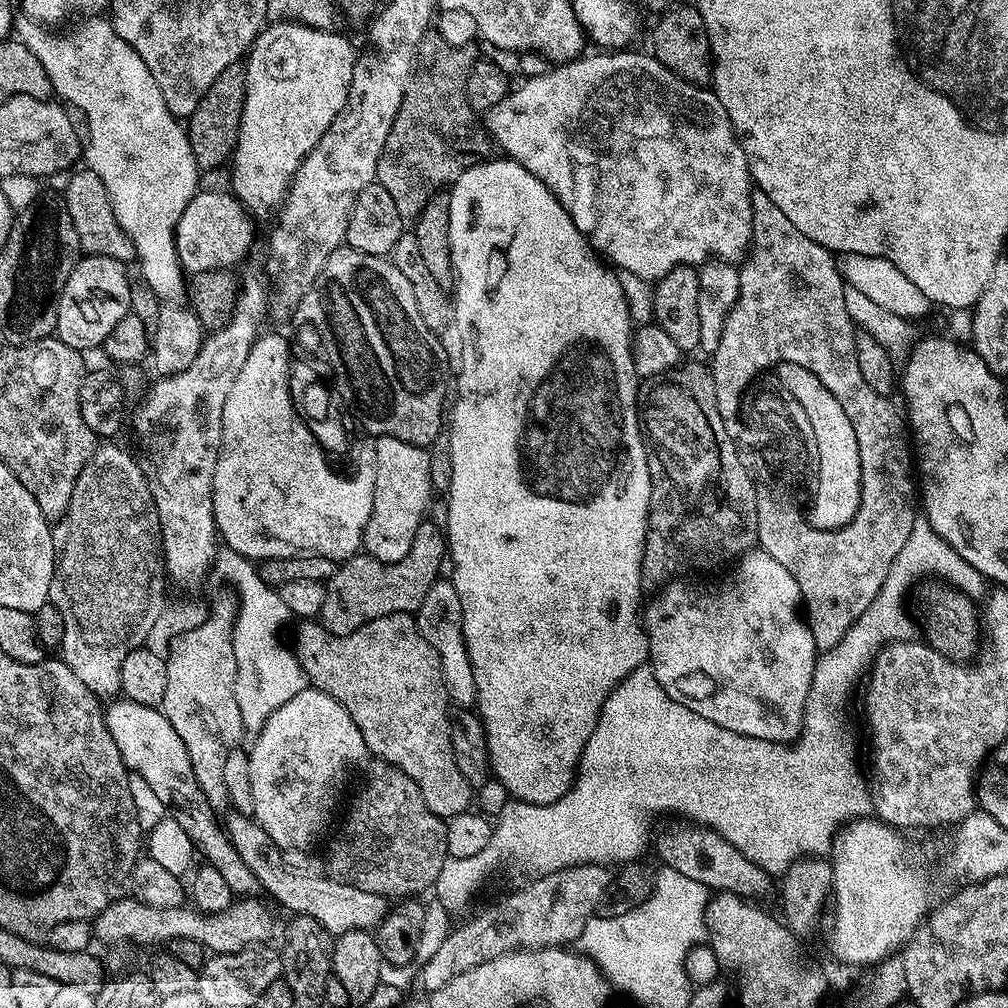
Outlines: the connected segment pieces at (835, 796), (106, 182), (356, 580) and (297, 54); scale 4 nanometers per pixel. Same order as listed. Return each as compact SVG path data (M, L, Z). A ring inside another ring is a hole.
M918 518L913 530L910 532L910 536L906 538L906 546L902 546L902 550L898 550L898 556L894 558L894 562L886 574L886 580L882 582L882 588L878 590L878 594L870 602L870 606L866 606L864 613L856 619L854 626L850 626L850 630L846 630L843 638L817 659L814 678L810 686L810 694L806 698L806 706L804 707L804 727L799 738L793 740L791 744L779 744L778 742L763 740L762 738L750 738L746 734L738 734L734 730L726 730L726 726L718 726L718 722L710 722L710 718L702 718L702 714L682 706L682 702L674 702L674 698L670 698L670 694L666 694L666 690L658 682L658 678L651 666L641 666L634 669L625 680L621 680L620 685L606 698L606 702L598 714L598 722L582 750L580 762L576 765L576 779L572 781L572 786L568 789L568 793L562 798L555 800L553 804L530 804L515 798L509 799L503 810L496 817L490 842L486 844L486 849L482 850L479 854L471 855L470 858L448 857L443 860L442 869L439 871L438 878L432 887L433 893L436 892L435 899L437 903L440 903L450 914L462 911L471 902L474 894L481 888L482 882L490 877L492 872L502 867L506 867L522 876L528 876L526 878L535 878L545 876L546 874L554 874L558 870L569 868L570 866L578 866L579 864L599 864L601 866L613 866L612 864L616 864L615 866L620 866L625 862L639 861L643 857L640 855L647 848L649 851L650 841L654 836L652 819L655 816L664 816L667 812L672 816L680 816L676 818L683 818L685 821L699 827L714 830L722 838L726 838L726 842L730 842L730 846L734 846L734 850L738 850L746 858L750 858L750 862L757 864L759 868L773 878L785 873L796 860L801 860L804 857L823 857L831 849L832 842L836 839L836 833L840 831L843 825L853 820L868 818L873 815L872 795L868 789L865 773L862 771L861 761L860 764L856 761L856 744L852 741L851 730L848 729L848 718L846 716L848 712L848 698L851 696L852 691L855 690L856 683L858 683L858 688L875 653L879 652L884 645L890 644L894 640L913 639L912 624L914 628L914 620L913 617L912 620L908 617L908 612L904 609L904 599L907 596L909 599L910 589L913 585L923 581L925 578L935 578L943 583L951 584L953 588L960 589L961 592L966 593L974 601L979 601L986 592L986 581L983 574L978 570L974 570L974 566L970 566L970 562L966 562L966 558L962 558L962 554L955 552L933 530L928 520Z
M22 12L17 13L13 17L13 31L15 39L20 41L20 44L27 47L28 50L39 62L42 63L42 68L46 70L47 77L50 78L53 93L71 109L74 109L78 114L79 112L84 115L84 145L82 148L82 160L87 166L89 171L92 171L100 178L102 178L103 186L106 188L107 196L110 198L111 209L114 210L114 216L118 220L118 224L122 226L131 241L134 242L136 252L136 264L142 270L143 278L146 283L154 290L157 299L166 302L179 301L183 292L186 292L186 274L180 264L180 259L177 256L175 230L178 218L182 216L182 211L189 205L190 198L196 196L199 191L198 175L200 169L197 166L196 159L194 158L193 150L190 149L190 142L188 138L187 129L183 123L169 110L166 106L165 96L161 92L161 88L157 84L157 80L153 76L153 72L149 70L141 55L124 39L118 37L117 32L114 30L111 21L107 18L98 18L96 14L91 15L92 18L86 19L78 26L64 34L53 34L53 29L50 29L43 21L35 21L32 15L26 15Z
M431 522L418 526L418 534L414 534L414 546L410 546L410 554L406 554L402 562L387 564L367 554L350 556L337 567L336 573L326 582L326 602L318 617L319 623L323 624L326 630L330 630L330 634L345 636L358 630L358 626L374 622L374 618L382 618L386 614L395 612L415 614L422 606L422 598L426 598L430 586L434 586L434 582L441 575L440 567L443 564L446 564L446 532L441 525L439 528Z
M272 22L261 31L246 53L246 94L236 146L230 157L230 191L253 217L271 217L283 205L298 166L346 106L358 52L352 49L346 37L340 35L339 31L323 32L295 22Z

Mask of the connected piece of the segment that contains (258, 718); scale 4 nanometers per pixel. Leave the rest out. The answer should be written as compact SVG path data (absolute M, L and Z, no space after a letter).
M227 546L221 547L216 554L216 563L214 565L215 575L220 575L222 579L229 580L236 584L240 591L238 595L238 612L236 625L232 627L232 641L234 642L234 658L236 659L236 697L238 698L238 711L242 714L242 726L245 733L255 734L262 730L266 718L278 710L278 706L290 702L294 694L298 694L306 686L306 677L302 666L298 662L295 651L288 648L280 641L280 620L289 615L286 610L286 602L282 602L279 591L275 587L262 582L260 569L251 560L247 560L242 554L230 550Z

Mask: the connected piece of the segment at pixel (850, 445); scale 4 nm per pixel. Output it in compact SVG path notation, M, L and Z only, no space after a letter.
M785 364L779 378L782 386L795 395L798 406L806 410L806 418L810 418L816 439L816 482L806 519L815 528L841 528L843 524L850 523L860 505L862 466L850 418L846 418L846 410L842 410L838 398L834 398L834 394L826 390L826 386L822 386L820 379L810 370L797 364Z

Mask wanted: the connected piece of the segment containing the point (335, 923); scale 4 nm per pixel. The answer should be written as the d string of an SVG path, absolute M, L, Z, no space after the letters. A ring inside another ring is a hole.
M238 811L227 813L228 824L226 831L228 841L238 850L238 858L246 862L246 866L254 874L261 889L265 890L289 913L314 917L333 936L348 933L350 930L375 929L381 924L390 911L389 901L378 894L370 894L370 890L361 890L348 883L340 883L332 877L322 873L320 875L307 875L291 871L283 862L283 851L262 830L262 826L255 819L243 816Z

